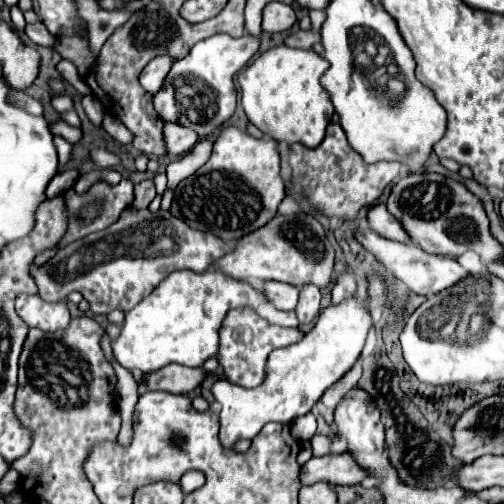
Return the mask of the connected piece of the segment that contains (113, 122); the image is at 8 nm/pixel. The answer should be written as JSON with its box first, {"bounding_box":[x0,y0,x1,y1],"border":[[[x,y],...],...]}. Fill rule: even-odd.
{"bounding_box":[102,114,134,146],"border":[[[106,114],[104,116],[104,122],[102,122],[102,128],[114,138],[114,140],[118,140],[120,144],[124,144],[124,146],[128,146],[128,144],[132,144],[132,138],[134,138],[134,134],[116,118],[116,116],[112,116],[112,114]]]}

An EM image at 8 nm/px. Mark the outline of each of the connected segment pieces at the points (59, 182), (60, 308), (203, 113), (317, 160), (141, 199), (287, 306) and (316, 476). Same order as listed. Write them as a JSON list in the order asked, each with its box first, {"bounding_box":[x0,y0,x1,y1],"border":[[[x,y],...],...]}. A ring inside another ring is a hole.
[{"bounding_box":[44,170,78,200],"border":[[[66,170],[66,172],[56,174],[56,176],[50,180],[50,184],[46,186],[46,192],[44,192],[46,198],[52,200],[52,198],[60,196],[62,192],[66,192],[68,188],[72,188],[74,182],[76,182],[76,176],[78,176],[78,170]]]},{"bounding_box":[16,294,70,332],"border":[[[20,294],[16,298],[16,312],[30,328],[42,328],[46,332],[64,330],[70,320],[66,302],[46,302],[38,294]]]},{"bounding_box":[154,34,260,138],"border":[[[216,34],[210,36],[198,44],[192,46],[192,50],[188,52],[186,58],[176,60],[172,64],[172,70],[168,72],[162,88],[154,94],[154,110],[156,114],[164,120],[164,122],[174,122],[174,124],[182,124],[190,130],[194,130],[200,138],[210,136],[216,128],[220,128],[232,114],[236,108],[236,86],[234,86],[234,74],[238,70],[242,70],[246,66],[246,62],[258,52],[260,40],[254,36],[244,34],[242,38],[232,38],[228,34]]]},{"bounding_box":[288,122,402,220],"border":[[[336,122],[328,124],[326,136],[318,148],[308,150],[302,144],[292,144],[288,162],[292,166],[292,184],[300,184],[304,198],[314,210],[338,220],[354,220],[360,208],[376,204],[384,188],[398,178],[402,168],[400,162],[364,162],[364,158],[352,150],[342,126]]]},{"bounding_box":[130,180,156,210],"border":[[[142,180],[140,184],[136,184],[136,188],[134,188],[134,202],[132,202],[132,206],[130,208],[134,208],[134,210],[144,210],[144,208],[148,208],[148,204],[154,200],[154,196],[156,196],[156,188],[154,188],[154,184],[152,184],[152,180]]]},{"bounding_box":[260,282,298,310],"border":[[[264,282],[260,290],[268,302],[274,304],[278,310],[294,310],[298,300],[298,288],[286,282]]]},{"bounding_box":[300,452,364,486],"border":[[[348,452],[338,456],[322,456],[310,458],[300,470],[300,484],[312,486],[316,482],[336,484],[358,484],[364,480],[364,472],[360,472],[358,464],[348,456]]]}]

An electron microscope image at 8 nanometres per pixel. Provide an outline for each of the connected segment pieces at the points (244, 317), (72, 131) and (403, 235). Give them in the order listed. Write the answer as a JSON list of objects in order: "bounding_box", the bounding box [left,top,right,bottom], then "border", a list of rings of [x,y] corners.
[{"bounding_box":[216,307,304,388],"border":[[[238,307],[230,310],[224,318],[224,324],[220,328],[220,352],[216,358],[228,382],[244,388],[256,388],[266,378],[268,354],[274,348],[290,346],[294,342],[300,342],[302,338],[304,332],[300,328],[280,328],[276,324],[270,324],[266,318],[258,316],[252,308]]]},{"bounding_box":[52,120,82,144],"border":[[[62,120],[56,122],[56,124],[52,124],[52,132],[58,134],[58,136],[62,136],[64,140],[68,140],[72,144],[76,144],[82,138],[82,130],[80,128],[74,128],[74,126],[70,126],[70,124],[62,122]]]},{"bounding_box":[368,204,412,244],"border":[[[376,204],[368,212],[368,222],[372,230],[388,240],[396,240],[402,244],[412,244],[410,234],[404,230],[404,226],[386,210],[386,204]]]}]

